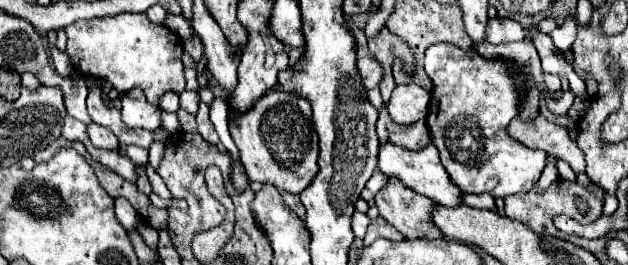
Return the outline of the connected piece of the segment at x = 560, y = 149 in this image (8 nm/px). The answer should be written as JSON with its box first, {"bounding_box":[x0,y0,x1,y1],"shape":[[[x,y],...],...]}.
{"bounding_box":[509,117,585,173],"shape":[[[515,117],[509,123],[509,133],[525,147],[543,149],[547,155],[569,163],[575,173],[585,173],[585,159],[581,149],[577,149],[575,141],[569,139],[569,133],[563,127],[557,127],[553,121],[537,117],[537,121],[525,123],[521,117]]]}

